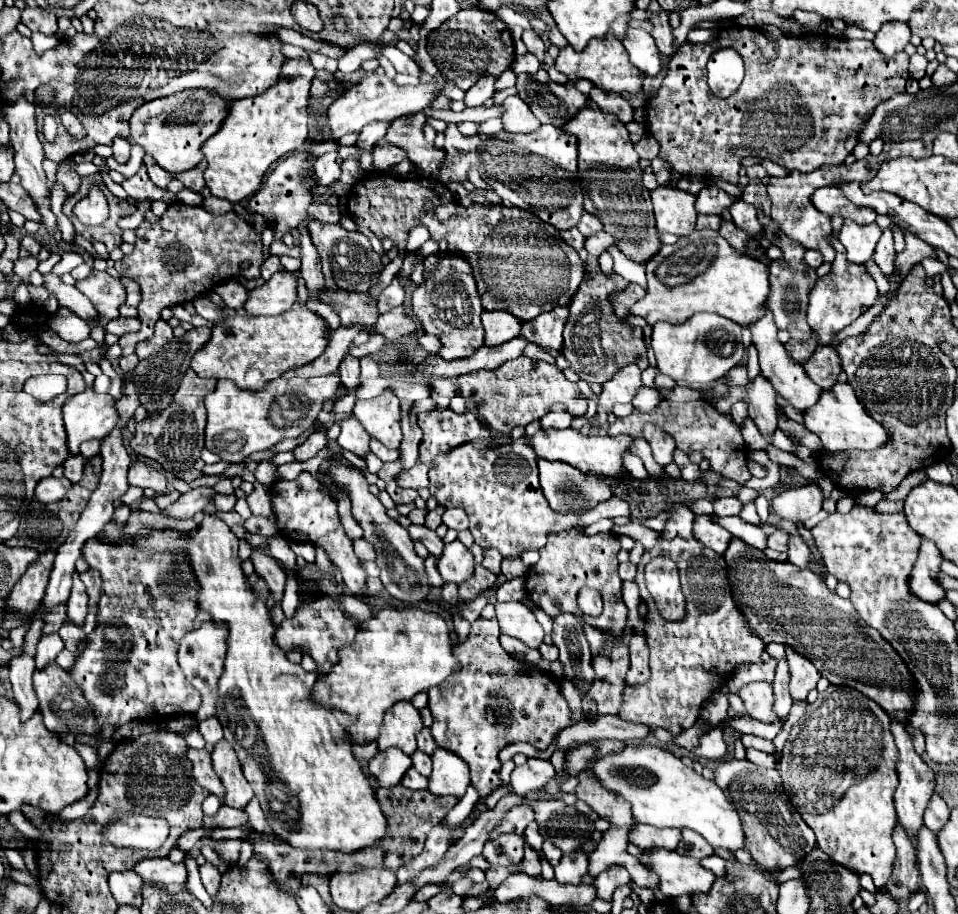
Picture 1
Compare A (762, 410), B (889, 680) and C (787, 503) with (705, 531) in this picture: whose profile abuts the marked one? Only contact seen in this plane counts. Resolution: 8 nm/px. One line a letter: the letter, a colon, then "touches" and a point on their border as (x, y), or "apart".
A: apart
B: touches (727, 546)
C: apart

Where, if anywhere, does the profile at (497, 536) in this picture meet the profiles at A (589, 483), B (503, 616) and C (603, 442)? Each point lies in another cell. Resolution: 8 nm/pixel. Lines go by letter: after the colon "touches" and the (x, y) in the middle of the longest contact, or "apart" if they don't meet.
A: touches (564, 511)
B: apart
C: touches (531, 447)

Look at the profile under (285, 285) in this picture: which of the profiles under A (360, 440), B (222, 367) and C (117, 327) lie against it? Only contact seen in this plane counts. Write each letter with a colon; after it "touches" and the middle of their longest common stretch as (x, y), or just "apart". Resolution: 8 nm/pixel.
A: apart
B: touches (271, 315)
C: apart

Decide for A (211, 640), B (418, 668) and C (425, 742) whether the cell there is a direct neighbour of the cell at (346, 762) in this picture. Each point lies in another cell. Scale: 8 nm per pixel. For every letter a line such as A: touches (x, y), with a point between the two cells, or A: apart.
A: touches (223, 662)
B: touches (315, 702)
C: apart

